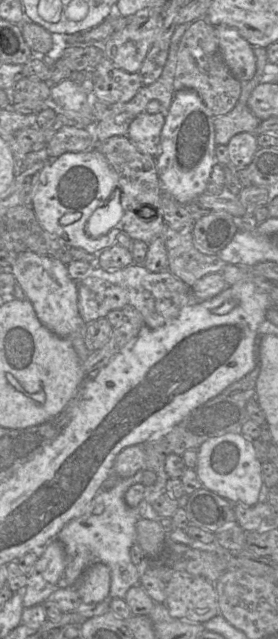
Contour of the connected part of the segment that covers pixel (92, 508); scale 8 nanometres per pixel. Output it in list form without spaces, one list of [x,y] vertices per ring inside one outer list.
[[[142,469],[134,476],[123,479],[118,485],[109,490],[100,491],[85,509],[85,512],[67,523],[56,537],[56,540],[64,548],[67,561],[77,555],[80,547],[88,547],[97,561],[110,568],[110,598],[124,599],[130,587],[140,584],[140,572],[130,557],[130,548],[134,543],[137,543],[137,521],[145,518],[159,522],[161,518],[155,513],[152,504],[145,501],[145,499],[137,507],[129,507],[125,502],[125,494],[128,489],[133,484],[143,482],[145,470]]]

